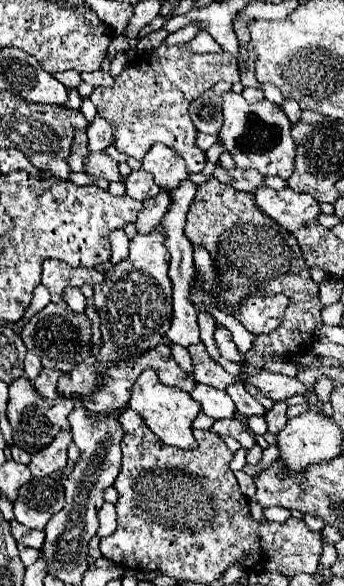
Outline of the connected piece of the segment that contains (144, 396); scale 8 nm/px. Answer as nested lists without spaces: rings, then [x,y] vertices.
[[[144,369],[140,373],[140,377],[136,379],[136,383],[132,385],[130,395],[132,397],[128,401],[128,407],[144,417],[144,421],[148,423],[152,433],[156,433],[162,443],[174,445],[180,449],[194,449],[196,447],[196,439],[192,435],[192,421],[200,413],[200,403],[196,403],[190,393],[174,389],[174,387],[164,387],[164,383],[160,383],[156,371]]]

